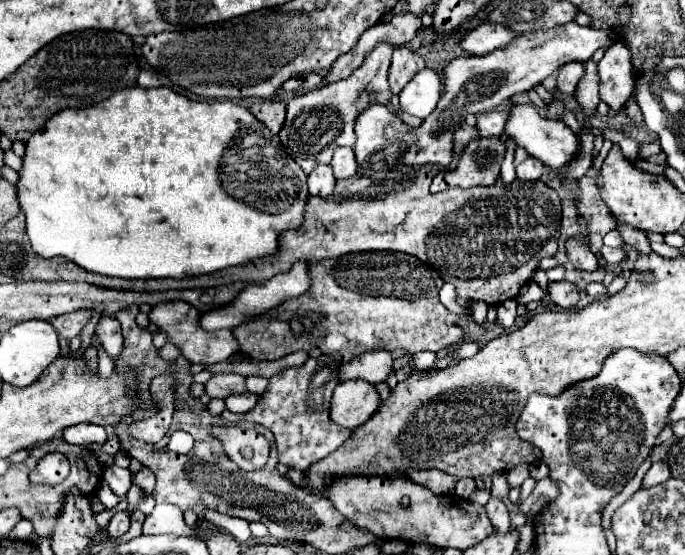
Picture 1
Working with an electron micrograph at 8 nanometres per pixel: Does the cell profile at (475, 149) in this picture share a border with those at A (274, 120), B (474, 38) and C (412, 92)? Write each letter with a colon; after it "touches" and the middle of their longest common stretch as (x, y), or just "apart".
A: apart
B: apart
C: apart

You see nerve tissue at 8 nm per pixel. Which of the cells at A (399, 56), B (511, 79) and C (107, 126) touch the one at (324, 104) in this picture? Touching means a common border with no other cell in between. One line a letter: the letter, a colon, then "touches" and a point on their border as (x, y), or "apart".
A: touches (390, 64)
B: touches (357, 117)
C: touches (291, 156)

